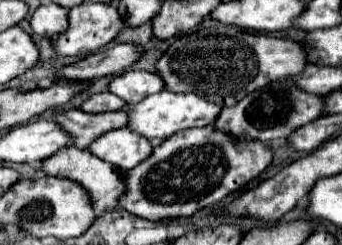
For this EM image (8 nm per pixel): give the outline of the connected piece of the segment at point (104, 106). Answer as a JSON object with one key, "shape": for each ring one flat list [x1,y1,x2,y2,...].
{"shape":[[98,93,92,95,82,103,82,111,86,113,106,113,106,111,120,111,124,107,124,101,112,93]]}

